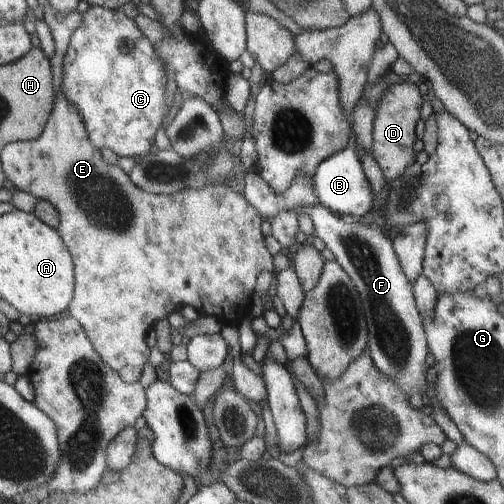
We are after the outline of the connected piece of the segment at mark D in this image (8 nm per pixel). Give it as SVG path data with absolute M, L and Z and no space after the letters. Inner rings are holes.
M408 80L401 84L394 83L388 87L377 106L373 122L373 147L370 154L386 180L397 179L415 161L413 144L417 141L415 126L420 119L420 108L424 96L418 90L418 81Z

